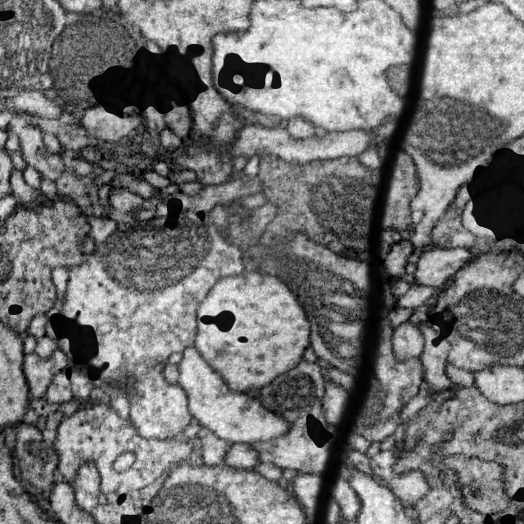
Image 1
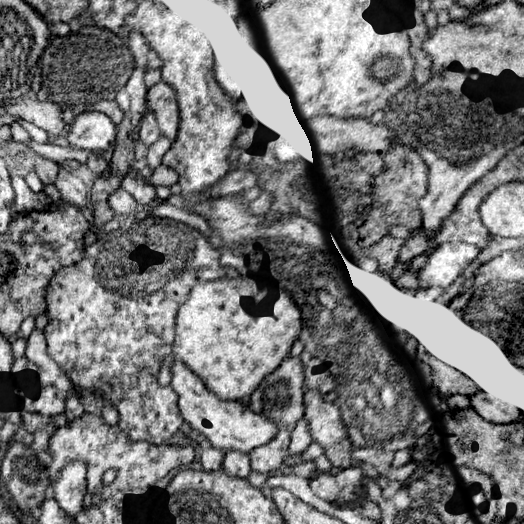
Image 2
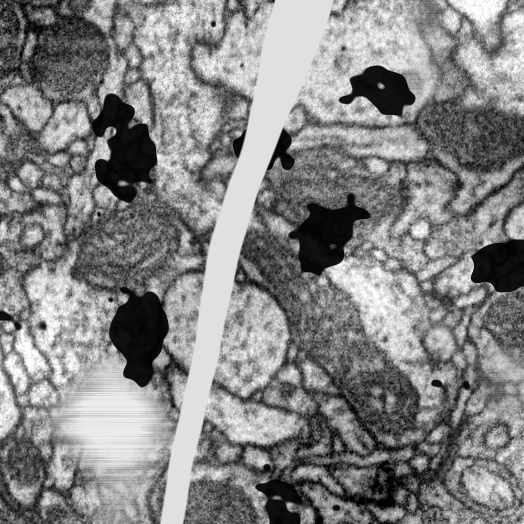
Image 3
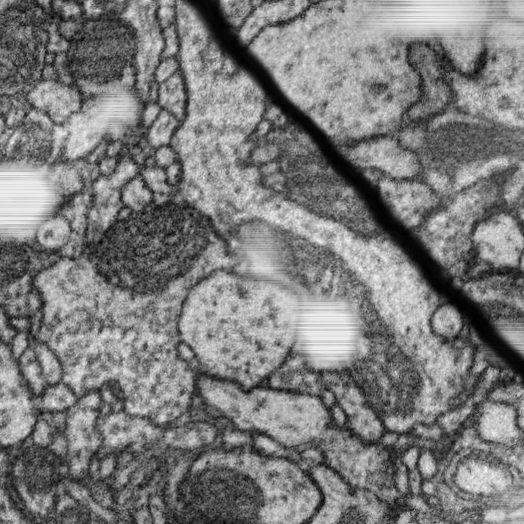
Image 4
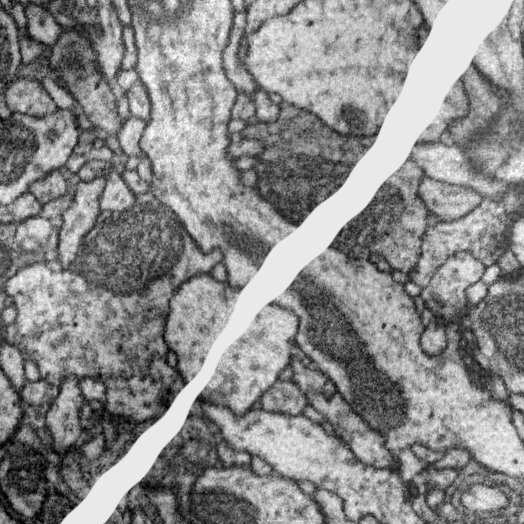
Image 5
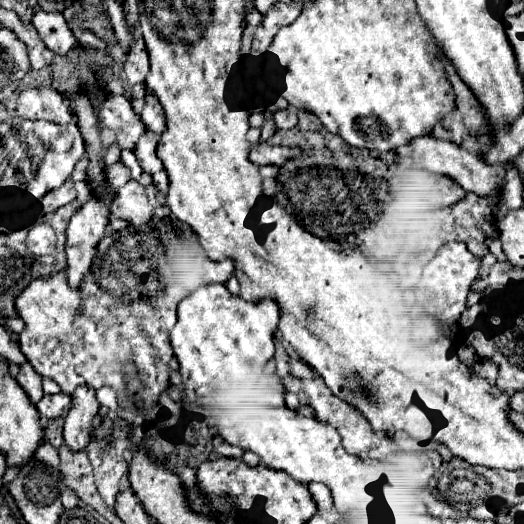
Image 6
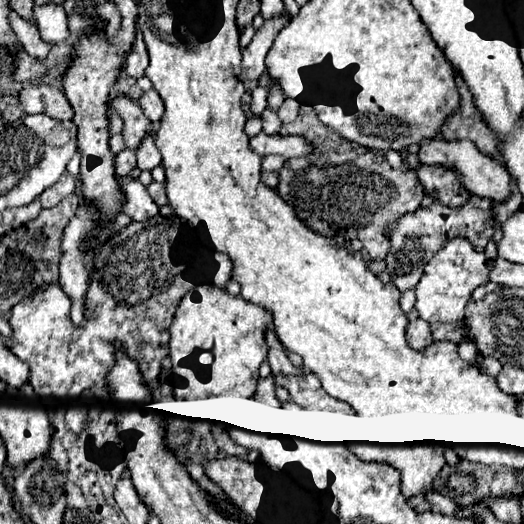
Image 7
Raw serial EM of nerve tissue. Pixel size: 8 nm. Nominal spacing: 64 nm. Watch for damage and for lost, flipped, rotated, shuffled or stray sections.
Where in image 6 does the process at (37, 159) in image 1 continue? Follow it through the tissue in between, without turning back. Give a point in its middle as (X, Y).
(67, 194)

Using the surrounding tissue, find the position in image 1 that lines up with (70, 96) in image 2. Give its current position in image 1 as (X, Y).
(78, 90)

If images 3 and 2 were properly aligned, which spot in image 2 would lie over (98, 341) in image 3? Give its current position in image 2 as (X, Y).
(109, 351)

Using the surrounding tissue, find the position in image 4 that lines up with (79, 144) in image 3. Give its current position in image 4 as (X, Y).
(108, 139)

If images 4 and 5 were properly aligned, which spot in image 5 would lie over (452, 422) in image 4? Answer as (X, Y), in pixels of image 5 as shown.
(454, 443)

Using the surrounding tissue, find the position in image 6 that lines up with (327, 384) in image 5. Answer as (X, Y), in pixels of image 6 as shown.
(311, 373)

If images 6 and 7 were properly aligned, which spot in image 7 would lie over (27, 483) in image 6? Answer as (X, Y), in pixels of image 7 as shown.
(29, 473)

